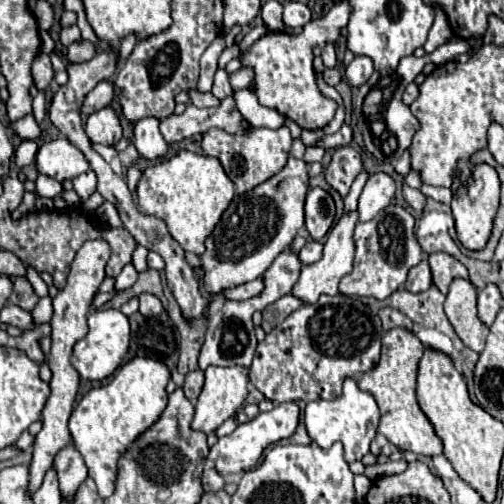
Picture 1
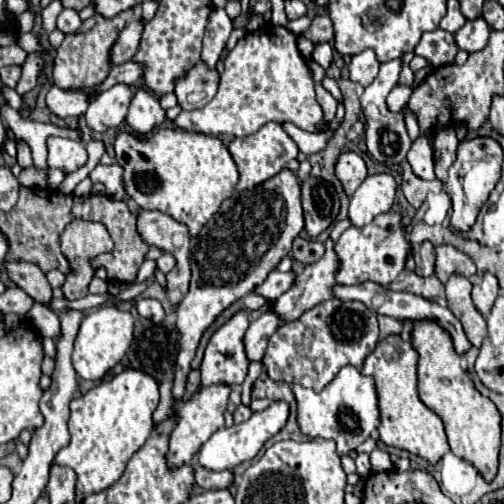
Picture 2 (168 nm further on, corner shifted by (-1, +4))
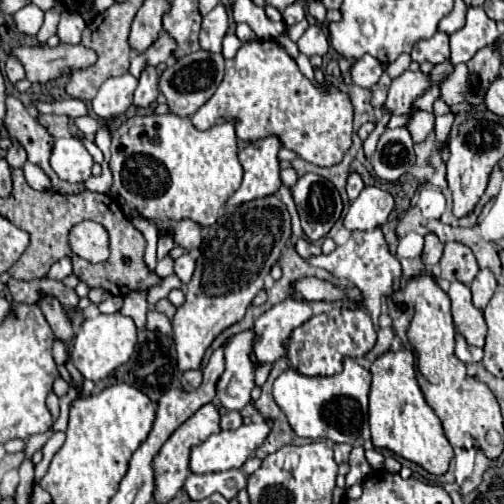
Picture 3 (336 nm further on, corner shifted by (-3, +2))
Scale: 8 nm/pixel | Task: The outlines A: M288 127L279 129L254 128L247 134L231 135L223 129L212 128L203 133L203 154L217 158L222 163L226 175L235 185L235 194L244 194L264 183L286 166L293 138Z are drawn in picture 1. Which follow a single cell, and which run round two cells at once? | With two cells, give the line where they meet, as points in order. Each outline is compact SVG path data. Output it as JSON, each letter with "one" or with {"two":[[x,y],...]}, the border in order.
{"A":"one"}

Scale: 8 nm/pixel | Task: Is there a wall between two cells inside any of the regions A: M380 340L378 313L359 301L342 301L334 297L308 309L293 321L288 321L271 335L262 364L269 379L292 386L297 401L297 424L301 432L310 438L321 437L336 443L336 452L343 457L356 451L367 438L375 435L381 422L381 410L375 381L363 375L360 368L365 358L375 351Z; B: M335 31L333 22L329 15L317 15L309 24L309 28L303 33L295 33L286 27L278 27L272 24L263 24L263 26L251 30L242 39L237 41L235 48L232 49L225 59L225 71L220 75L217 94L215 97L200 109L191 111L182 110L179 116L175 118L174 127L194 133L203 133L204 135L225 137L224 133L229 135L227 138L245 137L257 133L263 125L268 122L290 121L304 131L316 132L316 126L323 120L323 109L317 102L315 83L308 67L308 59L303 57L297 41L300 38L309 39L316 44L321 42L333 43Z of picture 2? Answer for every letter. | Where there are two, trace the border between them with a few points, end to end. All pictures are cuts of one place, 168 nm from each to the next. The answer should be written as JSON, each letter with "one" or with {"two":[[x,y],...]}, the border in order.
{"A":{"two":[[359,368],[352,364],[346,364],[332,380],[318,391],[300,384],[292,386]]},"B":"one"}

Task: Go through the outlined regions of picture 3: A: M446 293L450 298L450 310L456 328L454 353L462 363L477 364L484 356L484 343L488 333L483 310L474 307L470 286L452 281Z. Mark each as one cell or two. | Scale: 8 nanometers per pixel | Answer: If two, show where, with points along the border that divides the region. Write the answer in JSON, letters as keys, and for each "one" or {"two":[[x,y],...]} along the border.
{"A":{"two":[[457,330],[468,344],[481,348]]}}

